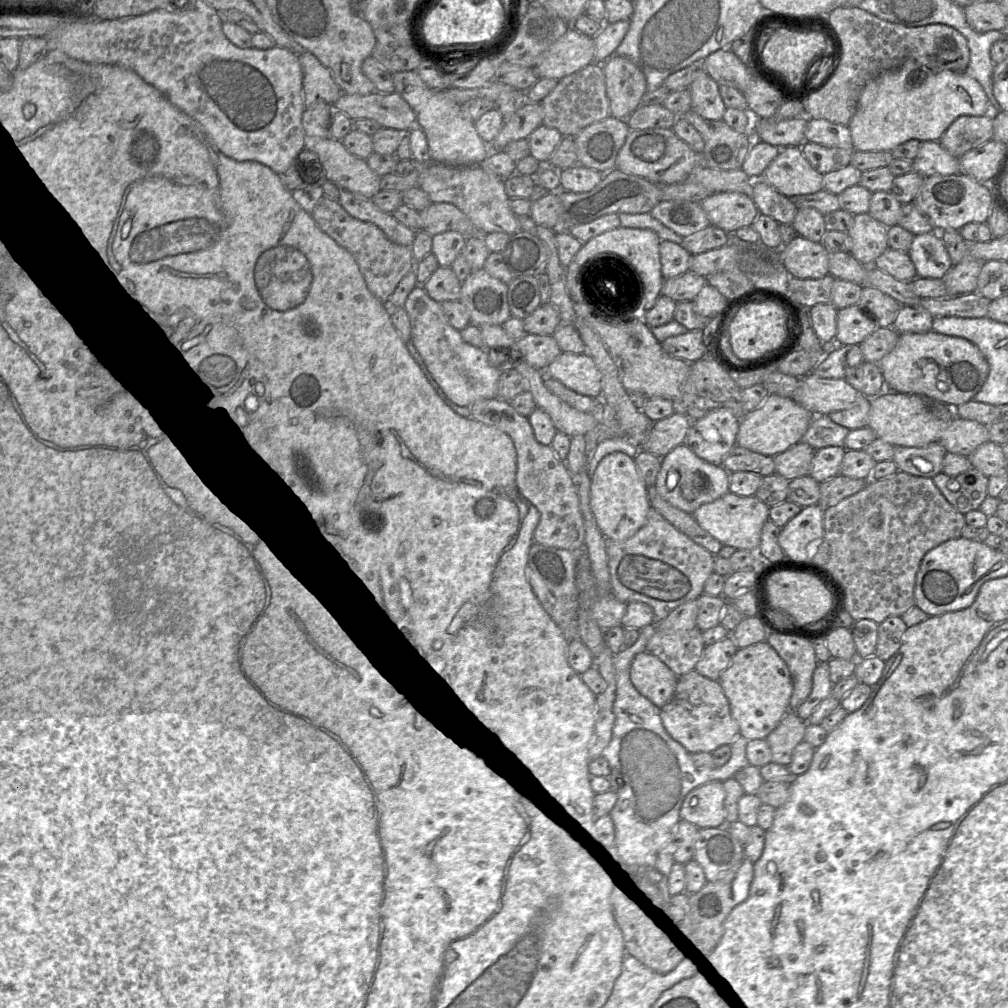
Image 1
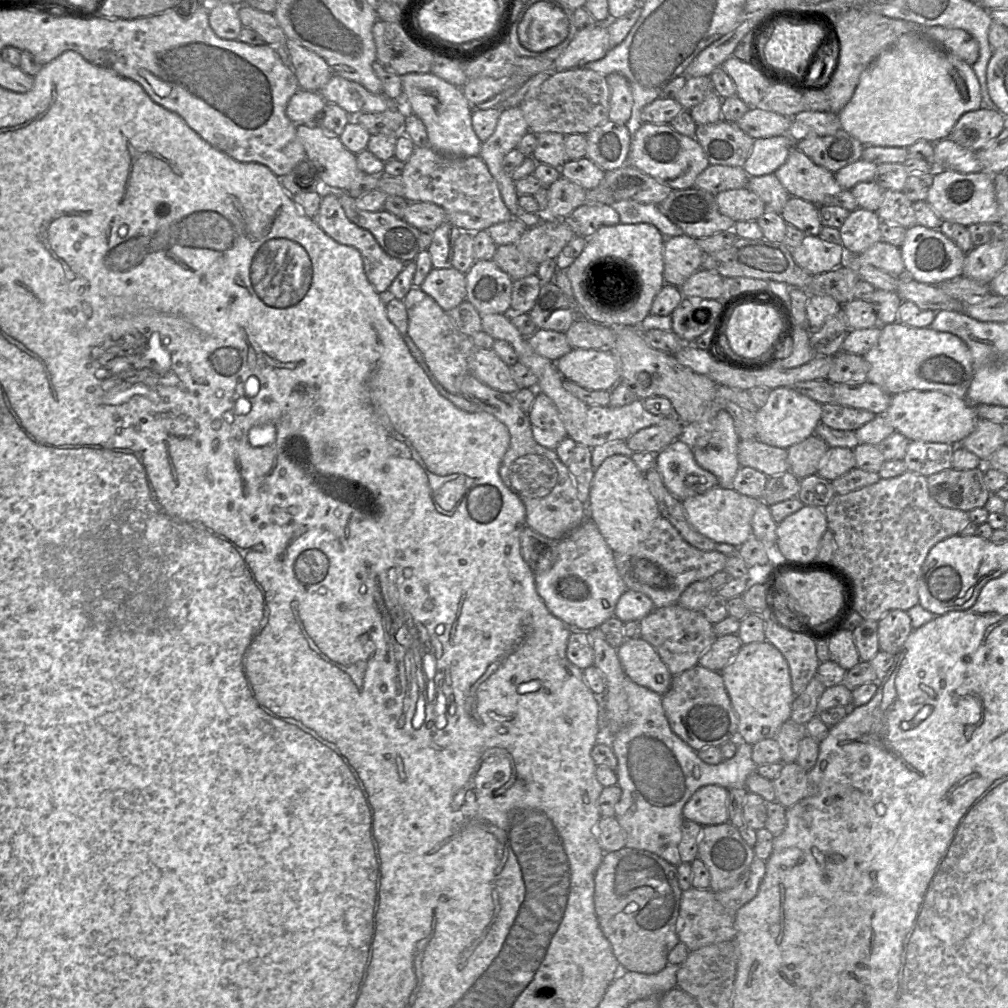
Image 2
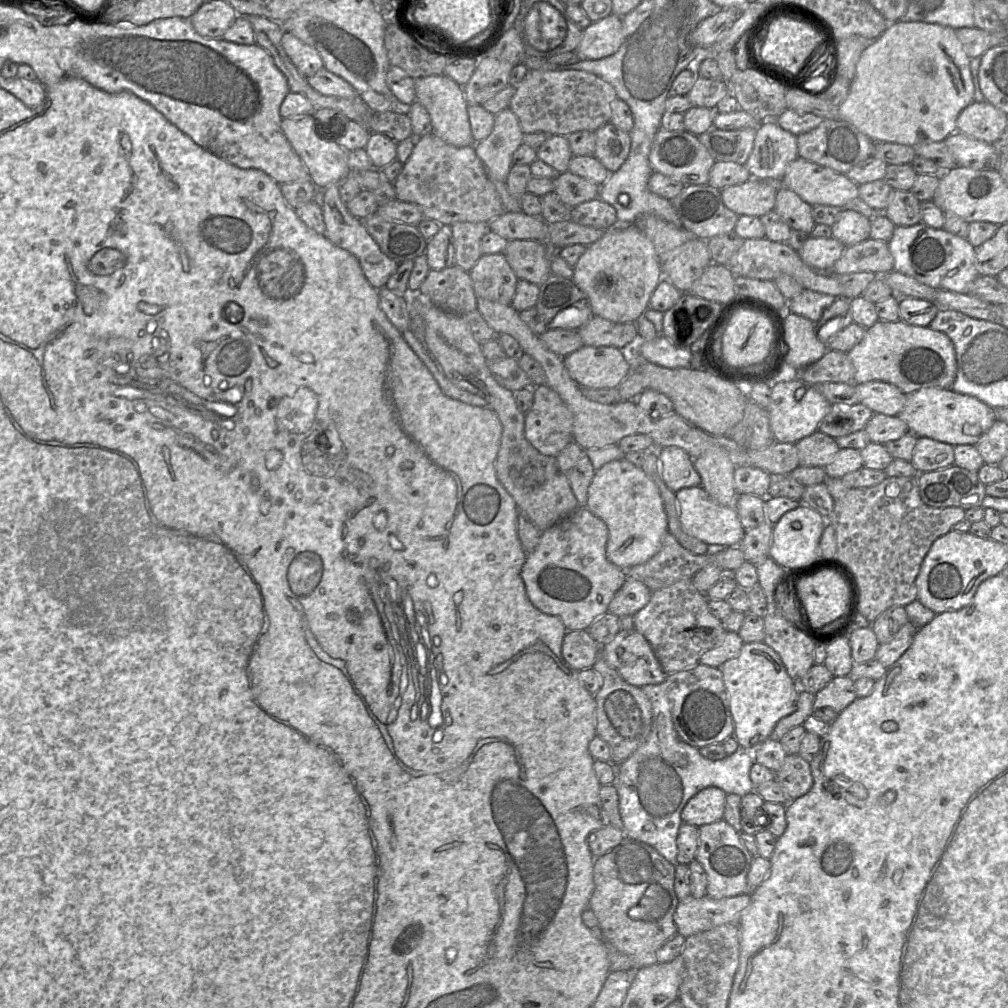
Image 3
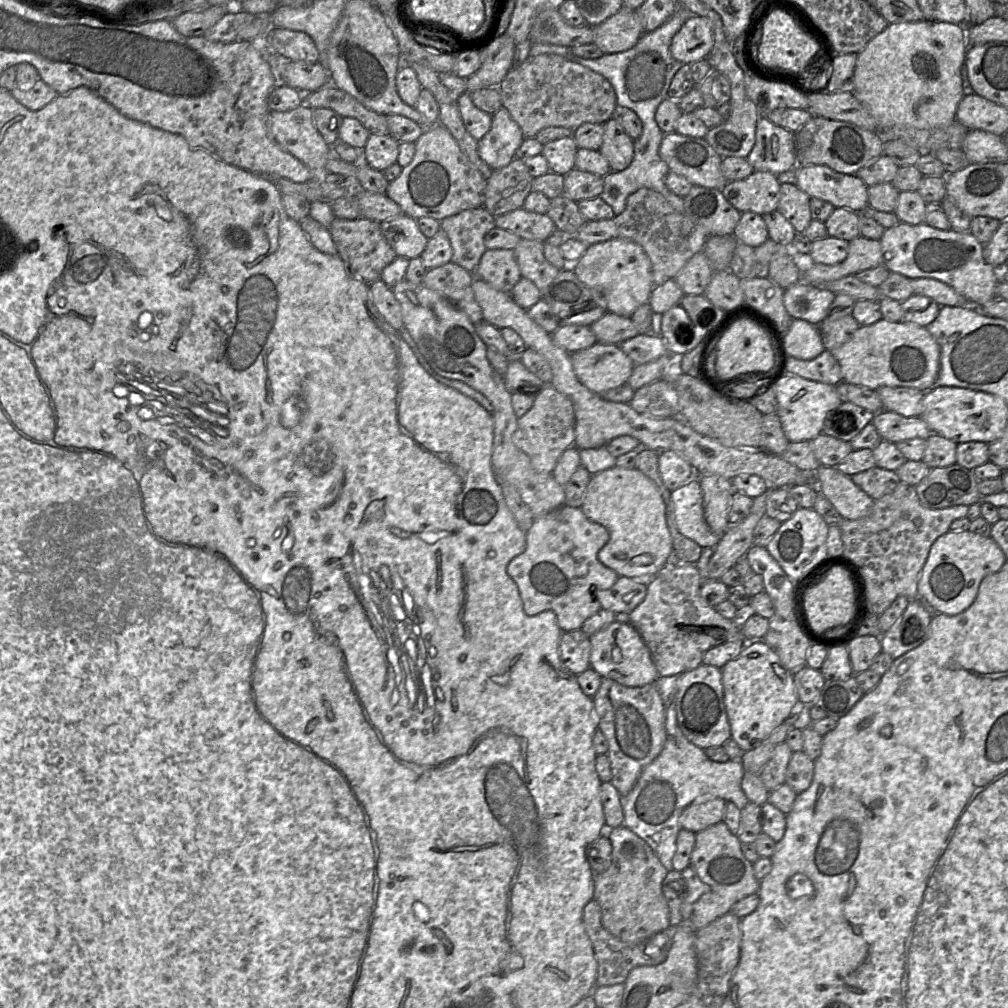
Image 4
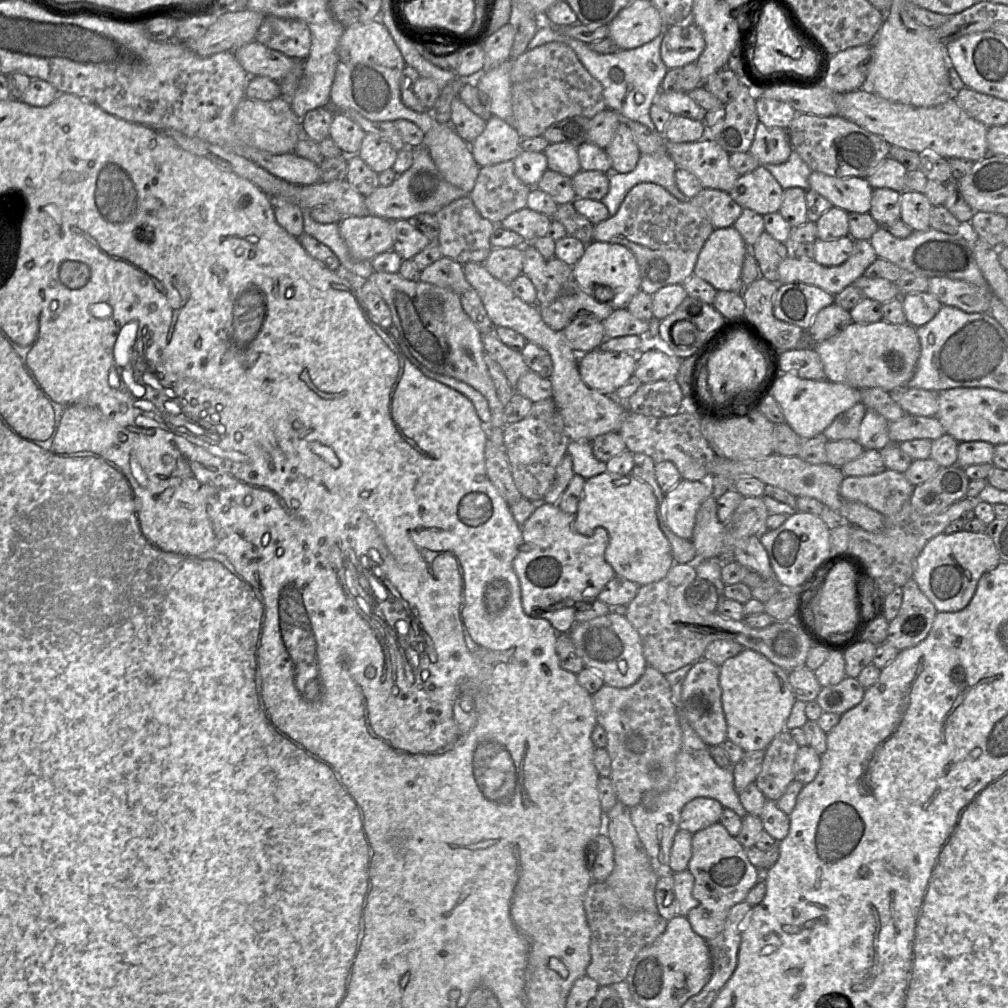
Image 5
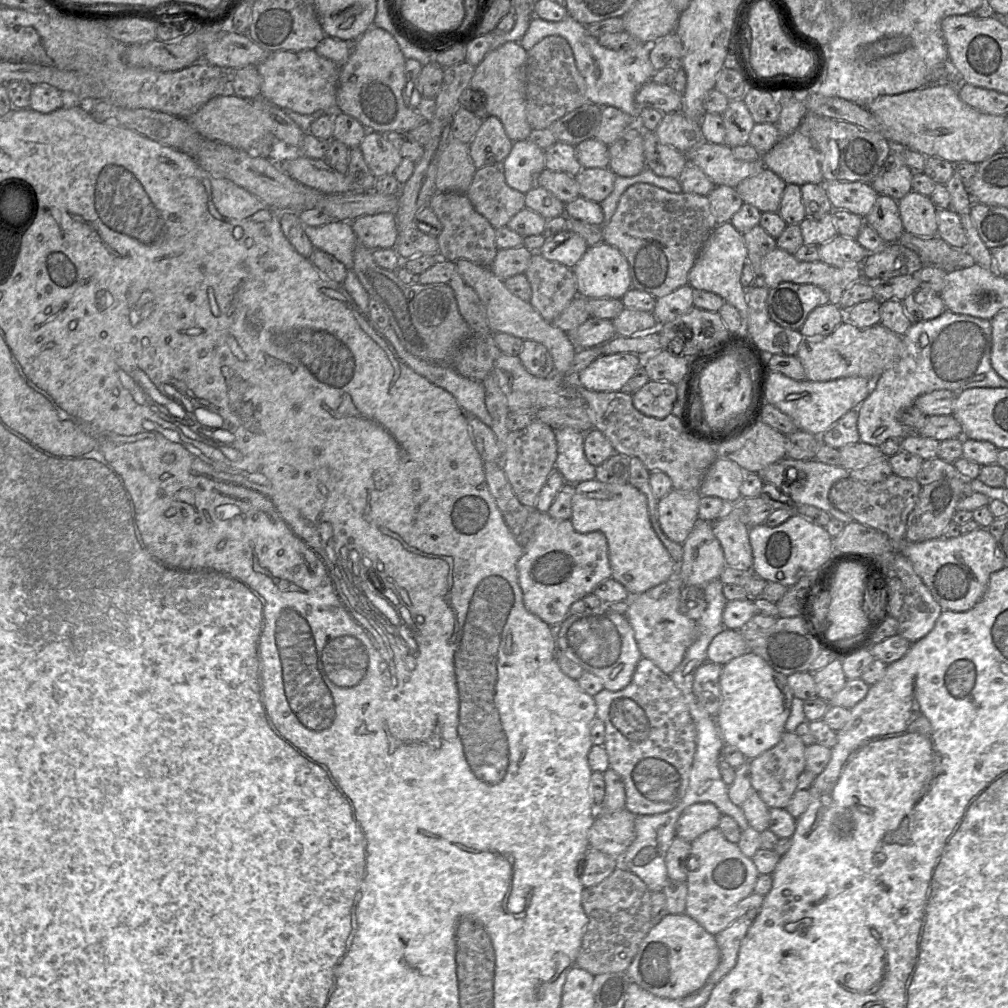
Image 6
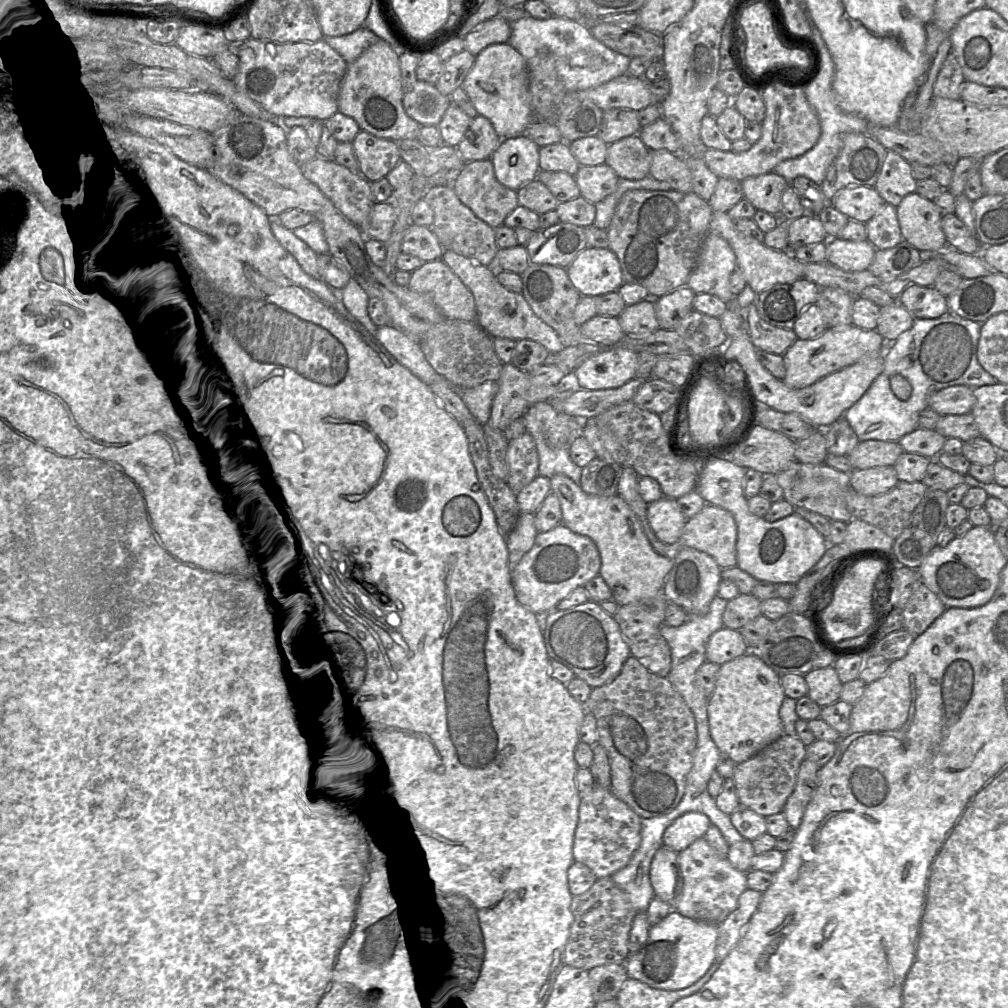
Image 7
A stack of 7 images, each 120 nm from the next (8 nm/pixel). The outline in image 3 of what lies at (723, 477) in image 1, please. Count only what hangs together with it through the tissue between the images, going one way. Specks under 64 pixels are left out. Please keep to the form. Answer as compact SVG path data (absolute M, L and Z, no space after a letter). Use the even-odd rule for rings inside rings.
M677 446L653 450L658 454L662 480L670 490L678 492L683 488L701 486L701 477L694 467L694 459L686 451Z

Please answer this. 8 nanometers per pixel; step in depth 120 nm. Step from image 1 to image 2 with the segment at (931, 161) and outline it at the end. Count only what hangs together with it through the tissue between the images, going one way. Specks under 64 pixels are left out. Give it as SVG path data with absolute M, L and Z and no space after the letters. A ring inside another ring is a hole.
M942 139L934 144L933 166L935 170L952 170L959 173L983 171L977 151L966 149L951 139Z

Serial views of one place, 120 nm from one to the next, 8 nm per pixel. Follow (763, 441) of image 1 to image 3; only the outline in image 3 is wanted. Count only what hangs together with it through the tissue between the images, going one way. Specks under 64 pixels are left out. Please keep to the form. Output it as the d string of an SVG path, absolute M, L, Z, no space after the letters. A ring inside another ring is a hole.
M785 375L778 379L771 386L770 404L766 408L775 441L796 444L810 436L818 430L831 405L814 385L809 385L798 377Z

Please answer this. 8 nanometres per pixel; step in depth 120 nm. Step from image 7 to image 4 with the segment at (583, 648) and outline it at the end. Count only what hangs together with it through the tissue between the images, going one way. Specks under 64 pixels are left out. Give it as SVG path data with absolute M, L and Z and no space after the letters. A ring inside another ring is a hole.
M614 621L589 637L590 667L601 677L610 678L629 687L642 687L655 682L659 674L651 653L638 631L630 623Z

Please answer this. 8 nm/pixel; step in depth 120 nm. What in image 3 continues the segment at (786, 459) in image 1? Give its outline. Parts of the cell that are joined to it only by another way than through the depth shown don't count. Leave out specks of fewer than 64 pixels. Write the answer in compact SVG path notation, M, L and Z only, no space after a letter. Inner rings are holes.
M820 431L796 444L800 466L824 468L836 457L840 448L836 440Z

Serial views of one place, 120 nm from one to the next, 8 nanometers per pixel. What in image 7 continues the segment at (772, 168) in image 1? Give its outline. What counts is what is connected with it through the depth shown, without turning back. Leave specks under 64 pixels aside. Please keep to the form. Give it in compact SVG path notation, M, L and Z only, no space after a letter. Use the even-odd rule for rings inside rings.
M847 187L840 189L830 204L850 220L867 223L884 206L885 201L874 187Z

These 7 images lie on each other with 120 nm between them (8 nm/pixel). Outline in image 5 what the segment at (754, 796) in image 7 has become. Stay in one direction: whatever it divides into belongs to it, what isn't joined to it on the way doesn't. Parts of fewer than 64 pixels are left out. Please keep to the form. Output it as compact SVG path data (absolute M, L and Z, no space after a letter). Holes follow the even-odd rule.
M786 729L766 748L761 771L755 781L766 799L777 802L795 779L794 763L798 748Z

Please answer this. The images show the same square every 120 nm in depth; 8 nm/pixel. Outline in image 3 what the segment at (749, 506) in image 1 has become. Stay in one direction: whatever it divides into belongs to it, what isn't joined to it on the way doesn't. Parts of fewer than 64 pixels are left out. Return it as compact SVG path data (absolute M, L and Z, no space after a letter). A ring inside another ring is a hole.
M701 486L683 488L676 492L676 498L679 505L680 523L687 534L708 545L739 546L746 530L734 506L718 504Z

